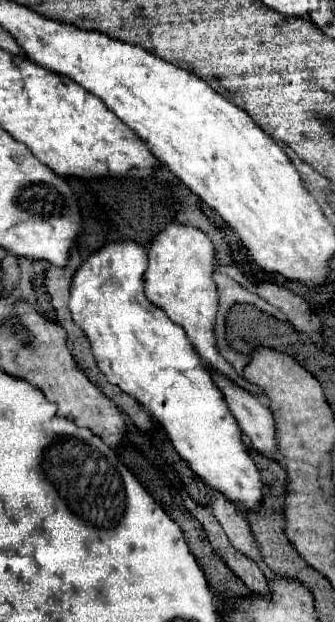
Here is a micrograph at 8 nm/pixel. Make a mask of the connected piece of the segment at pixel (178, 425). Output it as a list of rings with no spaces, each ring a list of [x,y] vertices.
[[[127,241],[111,243],[95,255],[91,255],[79,267],[79,273],[75,273],[75,281],[71,285],[69,311],[73,315],[73,321],[85,331],[91,343],[91,351],[107,381],[117,385],[139,405],[149,409],[153,419],[167,431],[177,453],[189,463],[191,471],[207,487],[221,493],[229,503],[233,503],[237,511],[257,513],[263,503],[263,481],[253,457],[249,455],[243,431],[239,429],[237,419],[229,411],[221,389],[213,381],[213,369],[207,361],[199,357],[185,329],[173,323],[159,307],[155,307],[145,297],[145,271],[147,255],[145,249],[141,249],[141,245],[127,245]]]

